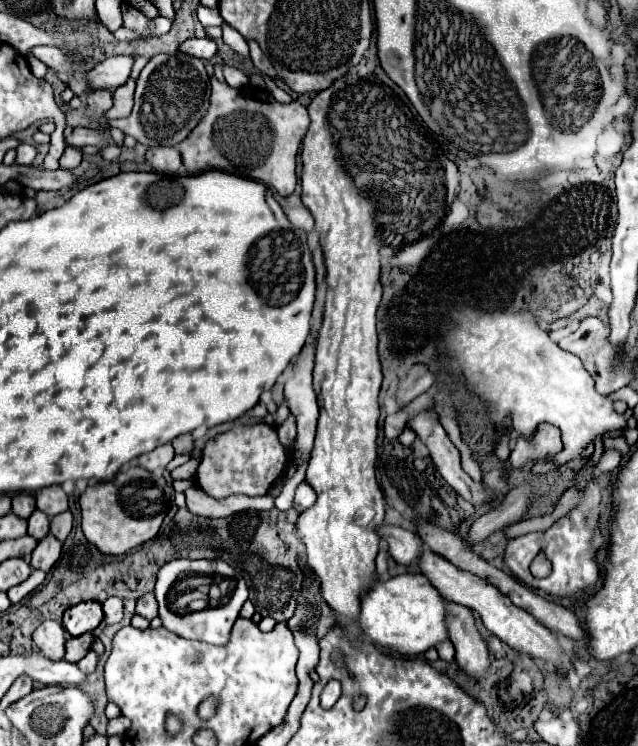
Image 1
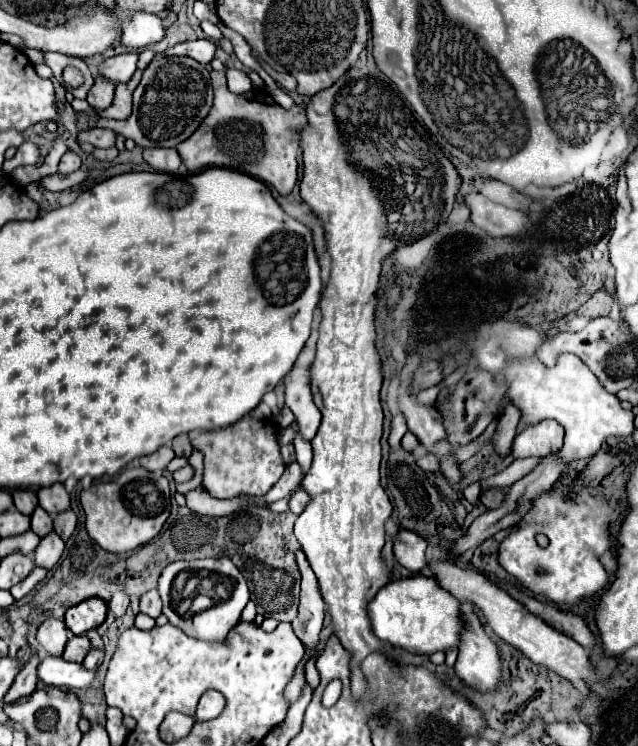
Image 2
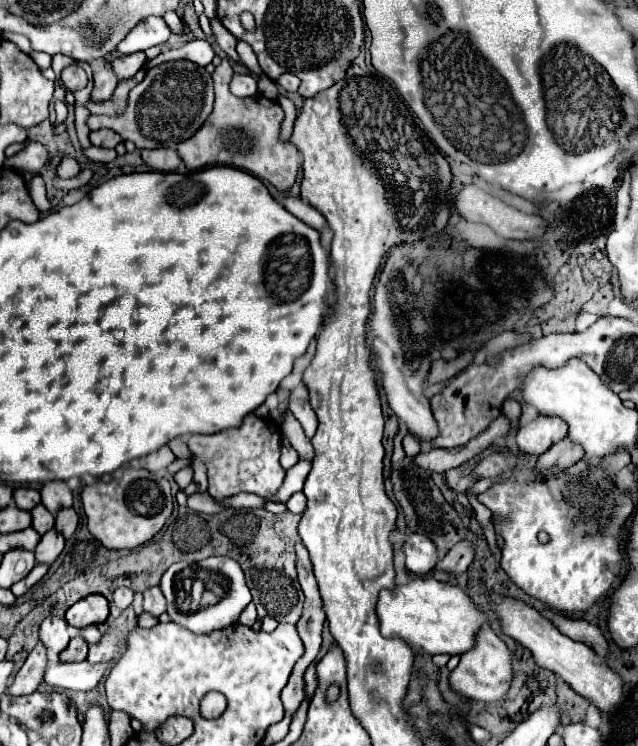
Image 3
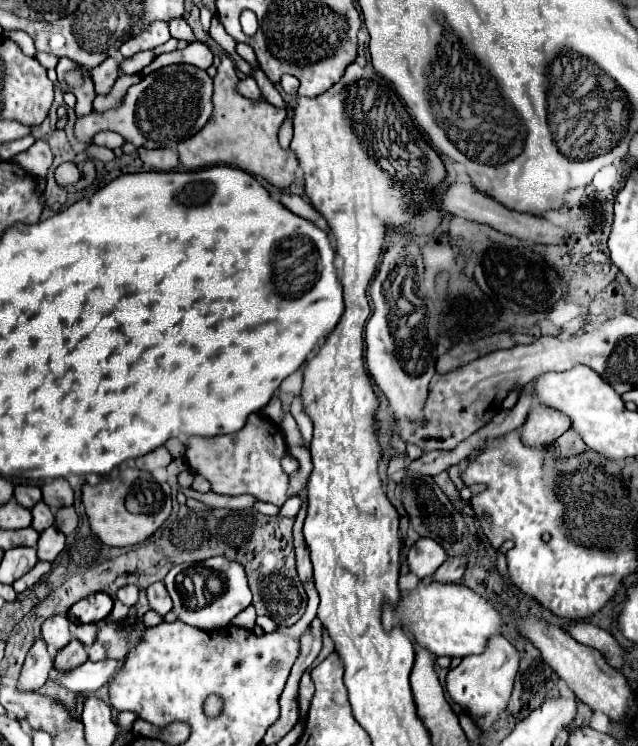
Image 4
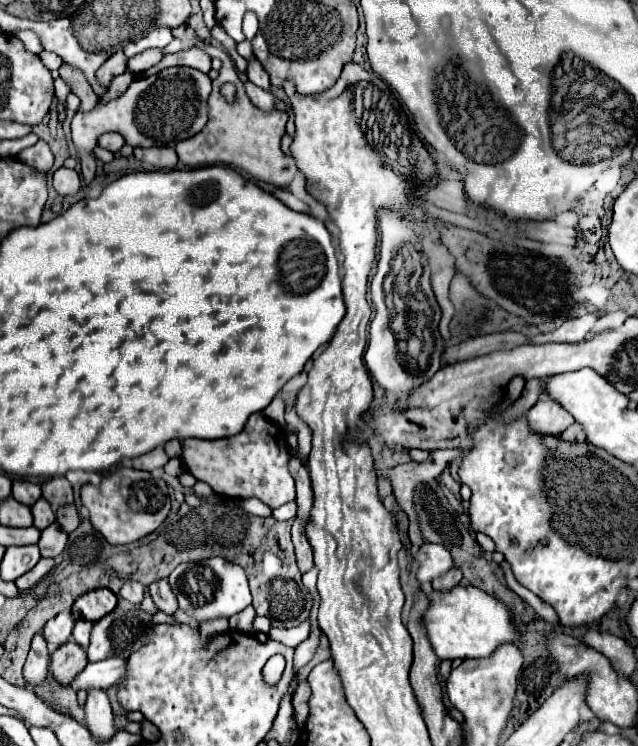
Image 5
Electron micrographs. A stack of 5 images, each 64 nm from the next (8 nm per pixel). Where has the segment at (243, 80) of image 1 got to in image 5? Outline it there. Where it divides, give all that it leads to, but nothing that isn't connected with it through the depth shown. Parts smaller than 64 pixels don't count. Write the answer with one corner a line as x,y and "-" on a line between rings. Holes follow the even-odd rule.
250,80
244,82
244,88
246,88
246,94
248,94
248,98
250,98
250,102
254,106
258,106
260,110
274,110
274,96
272,96
272,92
266,92
266,90
258,88

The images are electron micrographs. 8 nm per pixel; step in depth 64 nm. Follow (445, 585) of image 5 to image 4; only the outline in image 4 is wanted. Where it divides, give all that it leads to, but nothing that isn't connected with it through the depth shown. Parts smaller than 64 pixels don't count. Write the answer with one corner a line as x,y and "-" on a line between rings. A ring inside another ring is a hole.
458,554
458,556
448,556
446,562
434,572
434,580
436,582
460,582
464,570
466,570
466,556

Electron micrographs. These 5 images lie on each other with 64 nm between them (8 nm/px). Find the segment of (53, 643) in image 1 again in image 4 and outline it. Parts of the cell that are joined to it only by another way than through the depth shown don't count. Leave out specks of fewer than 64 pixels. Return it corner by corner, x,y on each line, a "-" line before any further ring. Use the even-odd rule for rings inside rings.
52,616
42,624
42,638
50,650
58,652
72,640
68,628
70,628
70,620
66,616

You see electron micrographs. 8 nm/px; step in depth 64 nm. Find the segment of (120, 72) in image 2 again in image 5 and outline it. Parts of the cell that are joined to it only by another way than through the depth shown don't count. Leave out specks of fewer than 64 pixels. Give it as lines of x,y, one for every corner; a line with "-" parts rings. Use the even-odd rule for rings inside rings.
152,48
152,50
140,52
140,54
136,54
134,58
130,58
130,60
128,60
126,70
128,70
128,72
132,72
132,74
140,74
140,72
148,70
150,66
158,64
158,62
160,62
160,58
162,58
162,52
160,52
158,48

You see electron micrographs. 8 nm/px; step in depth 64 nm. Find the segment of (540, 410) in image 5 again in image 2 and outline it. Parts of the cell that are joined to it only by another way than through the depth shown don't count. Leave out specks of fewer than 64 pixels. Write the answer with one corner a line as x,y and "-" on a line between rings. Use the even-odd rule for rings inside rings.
542,420
534,426
524,428
512,444
514,458
528,458
528,456
548,456
562,448
564,430
554,420

